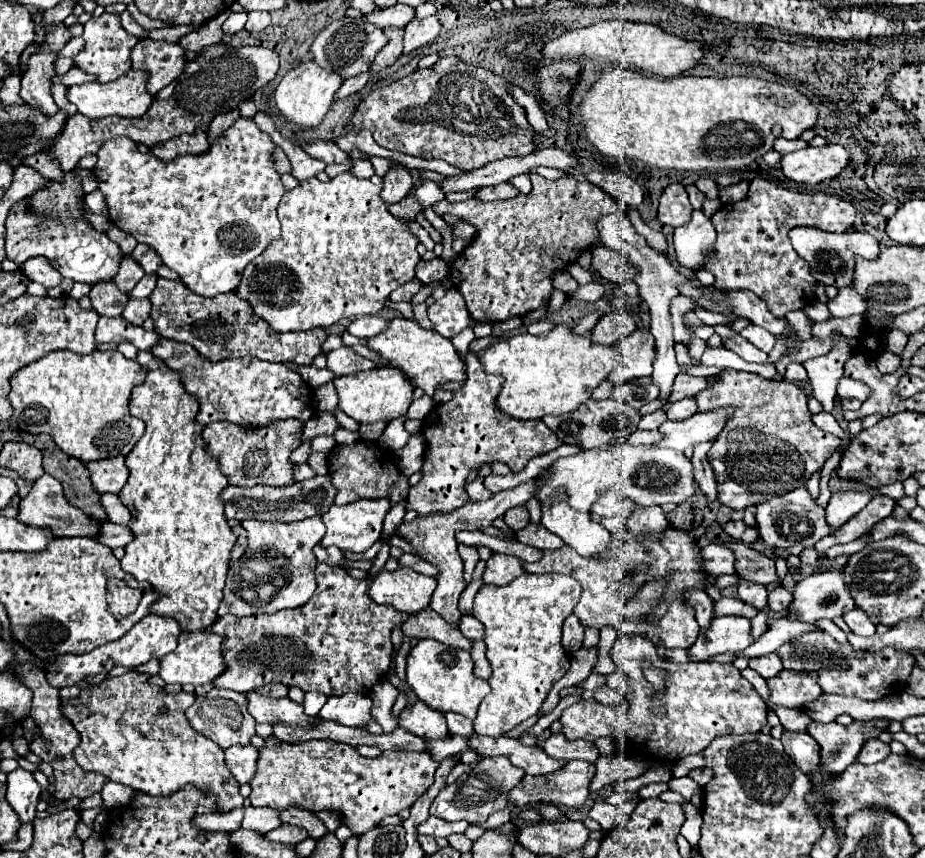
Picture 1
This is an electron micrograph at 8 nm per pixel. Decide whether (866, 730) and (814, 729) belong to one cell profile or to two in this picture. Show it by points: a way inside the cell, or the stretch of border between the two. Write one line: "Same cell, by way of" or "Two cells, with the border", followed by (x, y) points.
Same cell, by way of (830, 736)

